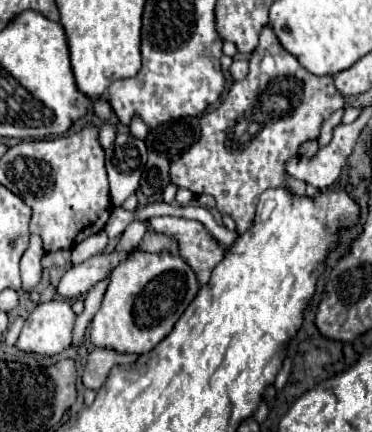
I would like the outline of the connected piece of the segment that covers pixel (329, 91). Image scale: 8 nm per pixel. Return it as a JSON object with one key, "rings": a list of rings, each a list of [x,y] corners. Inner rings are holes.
{"rings":[[[267,25],[261,29],[259,45],[251,53],[247,77],[233,83],[227,97],[213,113],[201,117],[199,141],[179,161],[171,163],[171,183],[189,189],[195,195],[213,195],[217,211],[233,217],[237,231],[245,233],[253,227],[255,209],[263,191],[283,187],[293,195],[305,195],[305,183],[291,177],[285,165],[299,155],[299,147],[305,141],[319,137],[321,125],[343,105],[345,97],[335,87],[333,75],[317,77],[301,67],[299,61],[281,47],[279,39]],[[283,91],[287,91],[287,97],[283,97]],[[273,95],[281,99],[301,99],[301,103],[291,113],[263,121],[259,131],[251,135],[247,127],[253,121],[259,121],[257,115],[263,115],[263,111],[255,113],[255,107],[269,105],[265,99],[275,99]]]}

